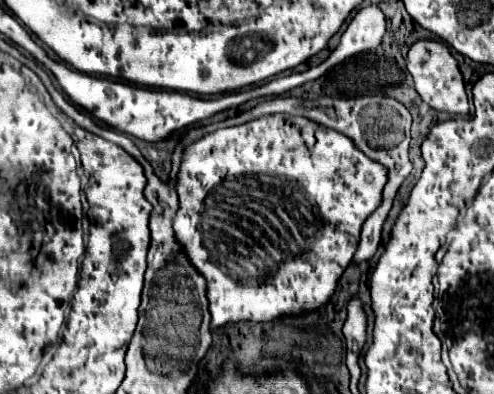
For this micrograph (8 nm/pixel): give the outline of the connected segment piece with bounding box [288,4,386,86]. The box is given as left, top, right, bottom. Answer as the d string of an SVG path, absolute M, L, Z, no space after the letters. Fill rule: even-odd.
M376 4L364 6L364 8L360 8L356 12L356 16L348 24L348 28L344 30L338 48L332 50L332 54L322 64L314 66L314 68L310 68L306 72L300 72L300 74L290 74L288 78L298 76L298 86L302 86L302 84L306 84L310 80L316 80L328 68L344 62L346 58L356 56L356 54L360 54L364 50L378 48L380 42L382 42L384 32L386 32L386 18L384 18L382 10Z

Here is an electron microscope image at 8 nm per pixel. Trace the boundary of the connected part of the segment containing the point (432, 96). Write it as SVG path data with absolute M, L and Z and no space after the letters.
M418 40L410 46L406 60L408 60L408 72L414 78L414 88L430 108L434 108L436 112L448 112L460 116L466 116L470 112L458 62L454 60L446 44L436 40Z

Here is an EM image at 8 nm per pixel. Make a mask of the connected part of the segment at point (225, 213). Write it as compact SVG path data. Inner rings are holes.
M286 114L260 116L252 122L206 134L200 140L196 140L192 146L186 146L182 152L182 164L180 164L178 180L176 180L180 208L174 216L172 228L176 232L176 240L182 248L182 252L188 256L190 264L208 280L208 310L212 316L210 328L218 330L218 328L224 328L226 324L270 322L280 316L302 316L306 312L314 312L320 306L324 306L332 298L338 278L342 276L342 272L346 270L346 266L350 264L350 260L356 252L356 244L360 240L360 230L362 230L364 220L380 206L382 188L386 182L388 182L388 168L384 168L382 164L378 164L378 162L370 160L366 154L362 154L362 150L358 150L356 144L348 136L344 136L332 128L320 126L302 116L286 116ZM306 126L310 126L310 130L314 132L312 134L314 140L310 142L310 146L306 144L306 140L302 136L302 128L306 128ZM314 206L320 212L318 218L314 218Z

